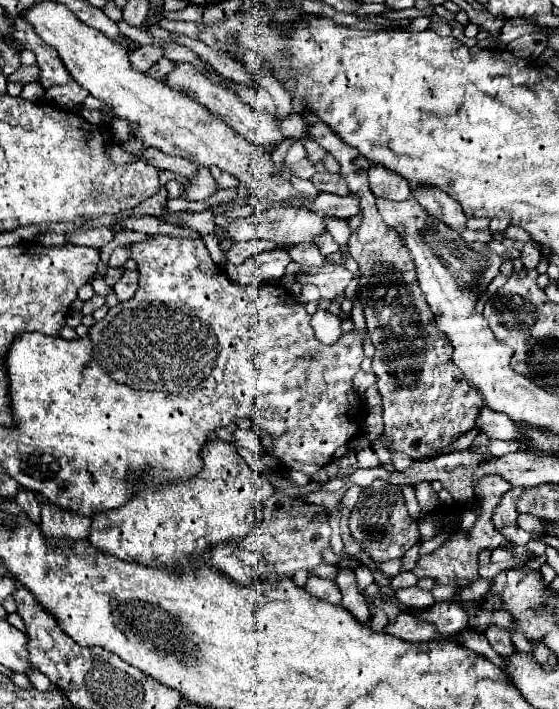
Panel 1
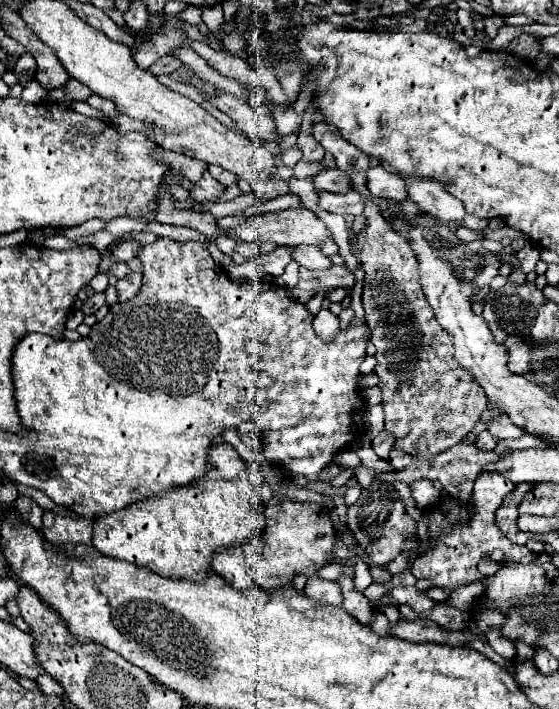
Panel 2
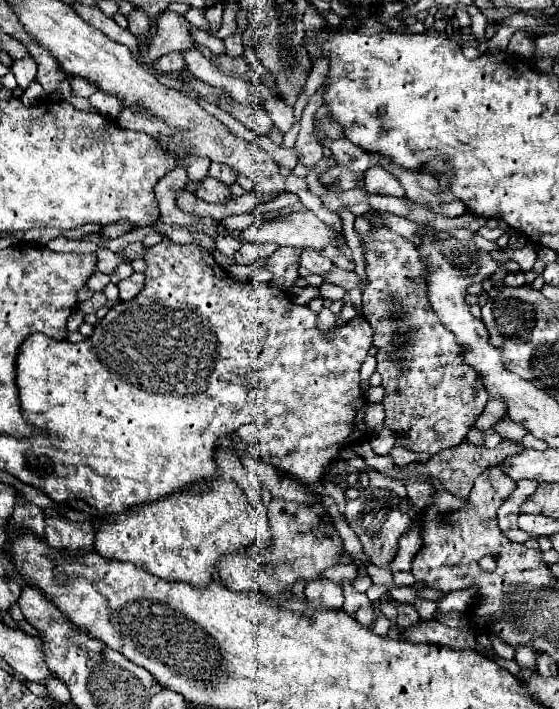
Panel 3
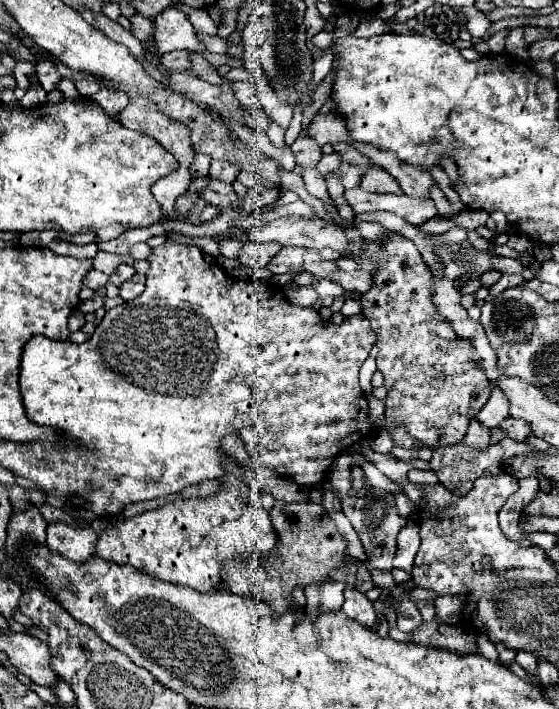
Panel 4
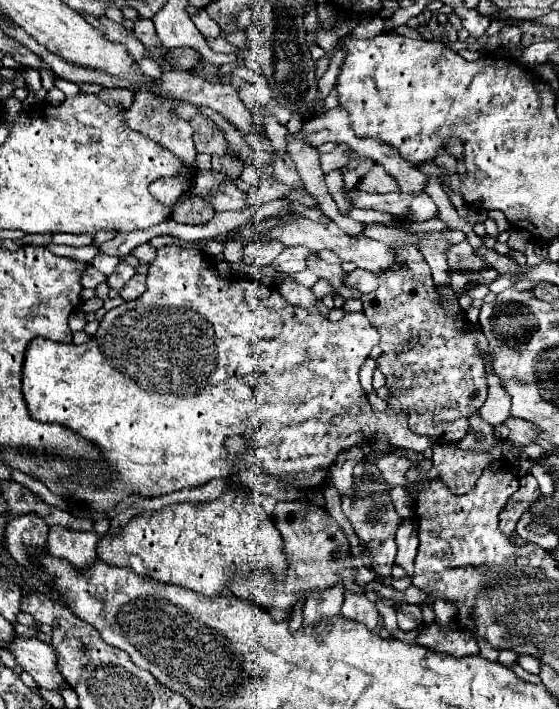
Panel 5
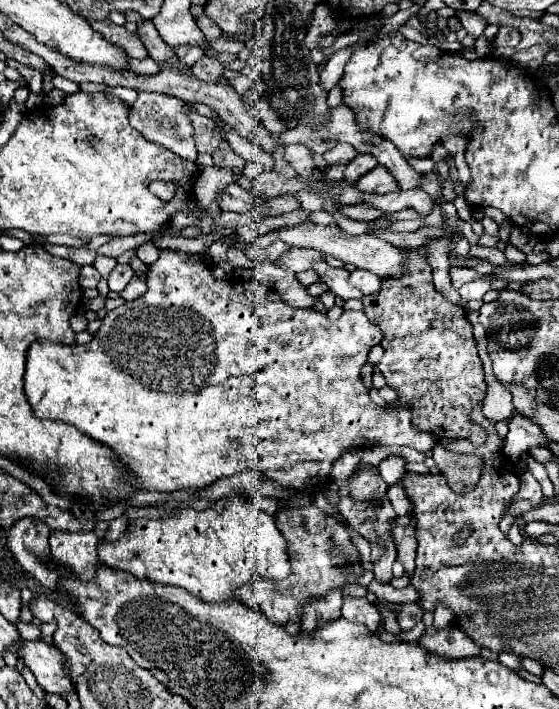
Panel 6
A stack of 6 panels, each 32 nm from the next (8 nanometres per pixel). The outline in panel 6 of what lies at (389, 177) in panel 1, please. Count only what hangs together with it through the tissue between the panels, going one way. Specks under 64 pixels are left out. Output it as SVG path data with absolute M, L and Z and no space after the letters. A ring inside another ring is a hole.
M380 164L368 174L360 176L356 186L358 190L368 192L368 194L390 194L390 192L400 190L400 184L396 182L396 178L388 172L386 166L380 166Z

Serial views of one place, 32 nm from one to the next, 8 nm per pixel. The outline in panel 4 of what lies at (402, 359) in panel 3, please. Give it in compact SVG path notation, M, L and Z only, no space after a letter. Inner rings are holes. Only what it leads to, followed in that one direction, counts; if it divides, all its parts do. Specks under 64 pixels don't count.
M392 236L386 242L386 254L388 262L372 272L376 282L374 288L360 298L362 312L378 334L376 344L380 348L380 354L376 358L376 364L378 370L384 374L384 388L387 390L384 399L385 416L388 420L402 422L408 432L414 438L424 440L428 448L458 444L468 430L470 418L480 412L490 396L488 378L484 376L484 372L480 372L480 366L470 360L472 344L464 344L464 340L460 340L452 332L450 324L440 320L440 316L436 314L432 304L432 274L430 268L424 264L420 252L416 250L414 242Z

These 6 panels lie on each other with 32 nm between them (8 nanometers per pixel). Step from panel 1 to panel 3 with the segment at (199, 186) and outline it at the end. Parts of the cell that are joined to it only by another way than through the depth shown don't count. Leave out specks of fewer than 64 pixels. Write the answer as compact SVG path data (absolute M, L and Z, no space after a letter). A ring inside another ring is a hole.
M206 176L202 180L202 186L196 190L196 196L206 202L212 202L212 204L224 204L224 202L232 200L230 186L220 184L220 180L214 180L210 176Z

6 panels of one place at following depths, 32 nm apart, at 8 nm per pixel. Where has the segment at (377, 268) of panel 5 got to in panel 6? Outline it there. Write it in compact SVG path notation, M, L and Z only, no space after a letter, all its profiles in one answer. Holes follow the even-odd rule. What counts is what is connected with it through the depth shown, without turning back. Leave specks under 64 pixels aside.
M300 224L294 226L286 232L280 232L280 240L284 240L290 246L300 246L300 248L312 248L312 250L320 250L326 254L332 254L334 258L342 260L342 262L350 262L356 268L364 268L374 272L380 278L388 278L388 276L400 276L400 272L406 268L406 260L404 260L404 252L400 252L400 248L390 246L384 240L372 238L368 234L360 234L360 236L350 236L348 232L344 232L342 228L338 228L336 224L330 226L310 226L310 224Z

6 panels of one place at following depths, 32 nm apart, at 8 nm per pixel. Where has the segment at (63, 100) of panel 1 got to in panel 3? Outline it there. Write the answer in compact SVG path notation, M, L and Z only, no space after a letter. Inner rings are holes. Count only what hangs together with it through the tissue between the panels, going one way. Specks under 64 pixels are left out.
M70 78L70 84L74 88L74 94L80 96L80 98L88 98L88 96L92 96L98 90L94 84L86 82L84 78Z

